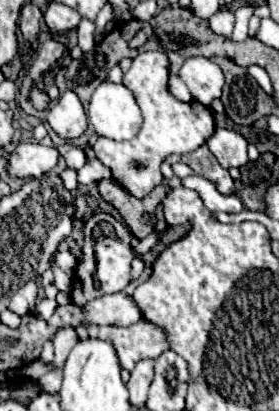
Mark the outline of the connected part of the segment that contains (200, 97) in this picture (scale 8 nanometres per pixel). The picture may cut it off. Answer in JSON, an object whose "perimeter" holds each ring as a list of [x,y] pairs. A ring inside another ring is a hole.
{"perimeter":[[[205,57],[187,59],[179,75],[185,81],[185,85],[189,87],[193,99],[203,105],[209,105],[213,99],[217,99],[225,85],[221,67]]]}

